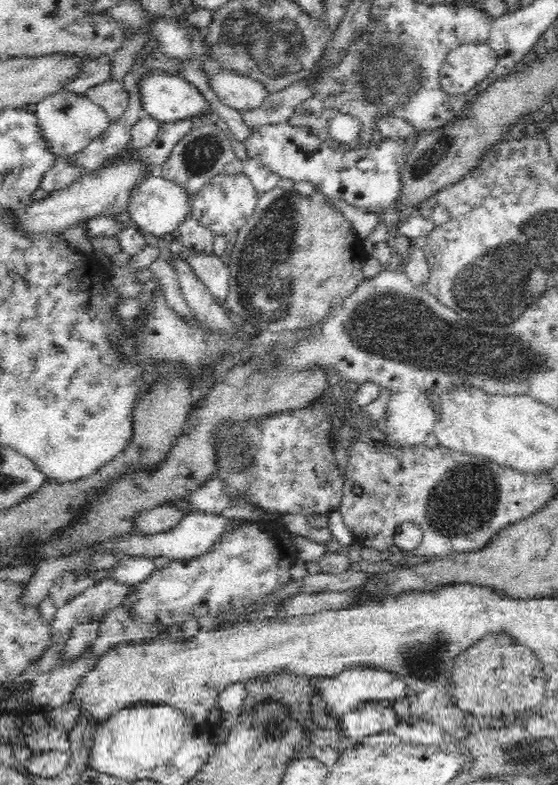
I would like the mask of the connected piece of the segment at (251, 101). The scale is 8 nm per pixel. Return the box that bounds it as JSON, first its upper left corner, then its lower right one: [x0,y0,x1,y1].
[208,68,270,112]

